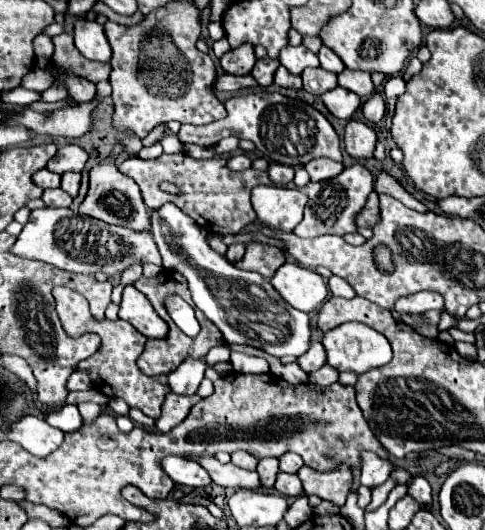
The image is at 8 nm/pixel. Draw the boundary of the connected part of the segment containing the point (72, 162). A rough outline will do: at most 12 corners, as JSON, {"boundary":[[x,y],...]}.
{"boundary":[[76,144],[58,148],[48,170],[82,172],[88,154]]}

